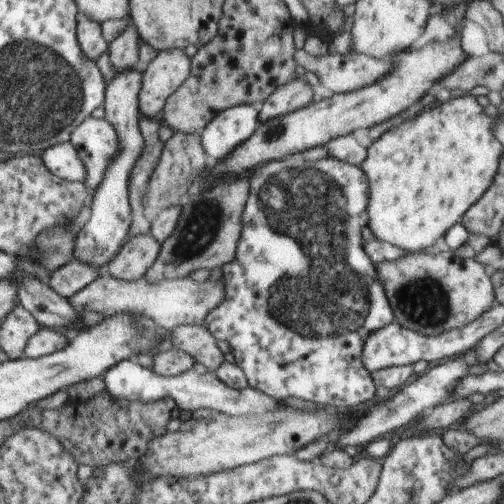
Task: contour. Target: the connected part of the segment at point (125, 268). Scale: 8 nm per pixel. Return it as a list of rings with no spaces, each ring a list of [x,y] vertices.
[[[151,234],[134,236],[108,263],[109,273],[121,281],[135,281],[143,276],[159,258],[162,244]]]

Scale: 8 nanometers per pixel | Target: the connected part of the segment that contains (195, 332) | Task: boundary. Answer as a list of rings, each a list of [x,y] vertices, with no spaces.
[[[204,324],[177,326],[172,332],[171,341],[176,350],[189,354],[210,372],[215,372],[224,362],[224,354],[216,345],[217,340]]]

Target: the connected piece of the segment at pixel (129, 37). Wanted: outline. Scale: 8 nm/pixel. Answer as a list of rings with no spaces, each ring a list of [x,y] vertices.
[[[133,20],[127,22],[127,27],[123,33],[120,33],[107,48],[111,63],[115,65],[118,71],[127,71],[128,69],[136,69],[140,66],[138,60],[138,44],[139,32]]]

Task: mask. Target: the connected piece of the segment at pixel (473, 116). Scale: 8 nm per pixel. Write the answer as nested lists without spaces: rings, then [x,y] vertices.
[[[466,93],[463,97],[436,102],[412,122],[403,122],[374,141],[367,148],[367,159],[359,167],[367,173],[370,181],[367,226],[376,238],[403,248],[410,254],[441,246],[446,231],[482,198],[499,172],[503,146],[493,131],[496,123],[497,120],[486,114],[476,97]]]

